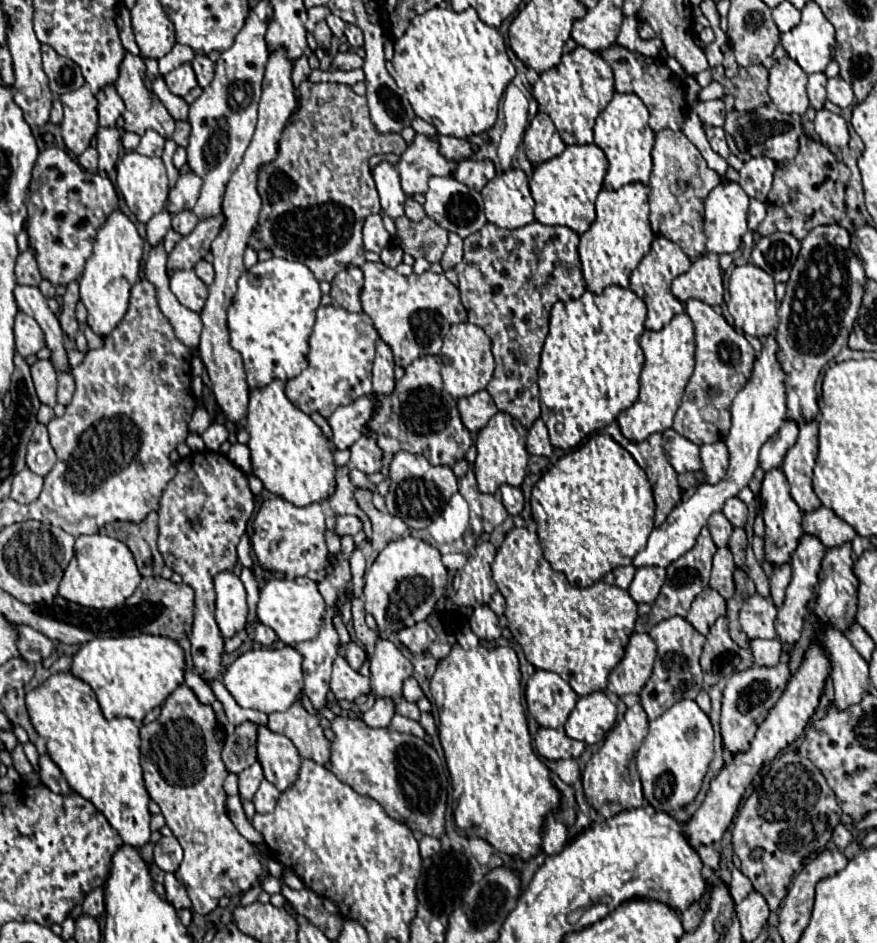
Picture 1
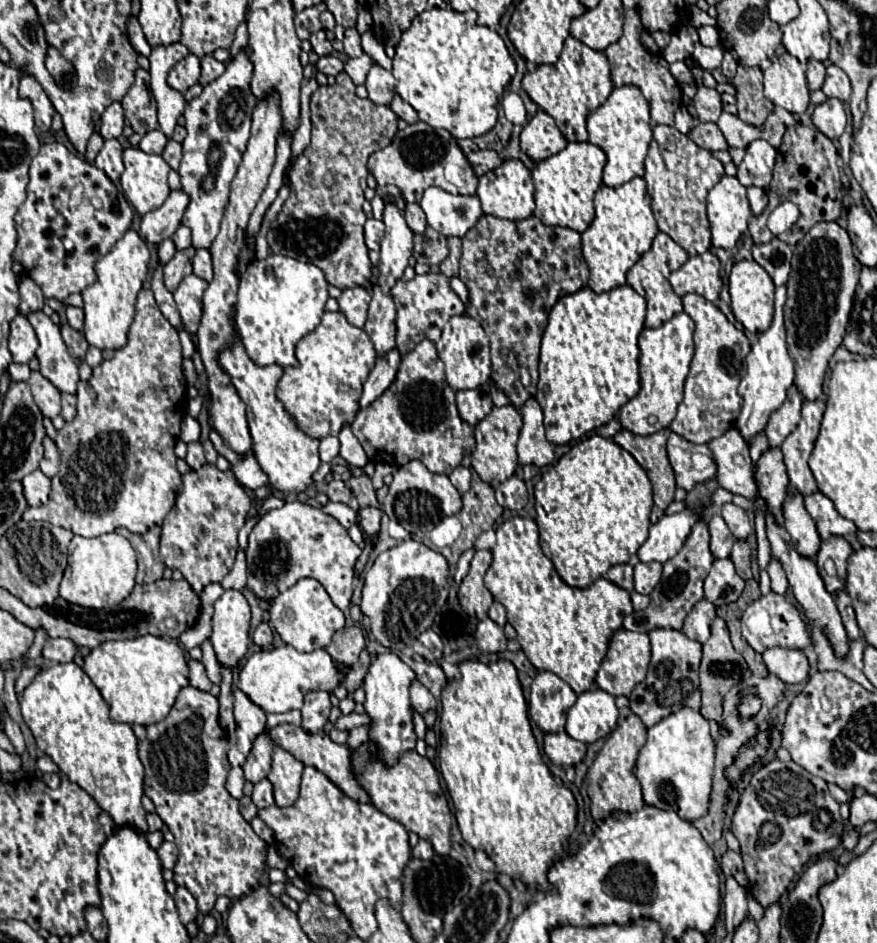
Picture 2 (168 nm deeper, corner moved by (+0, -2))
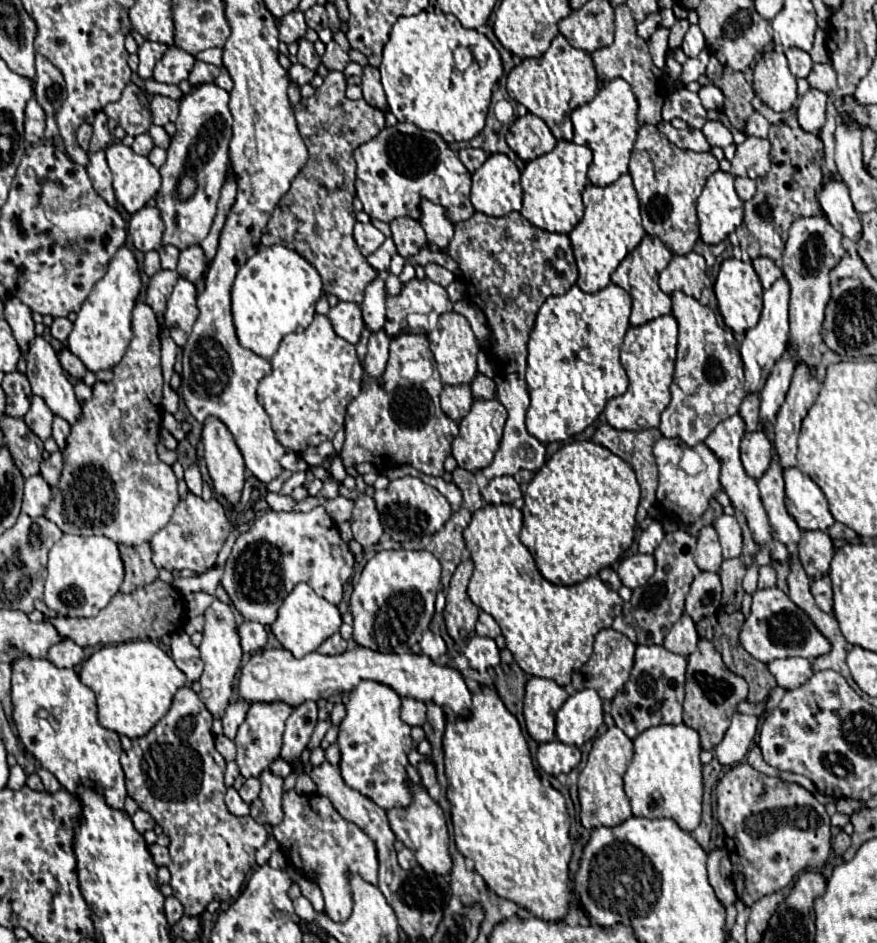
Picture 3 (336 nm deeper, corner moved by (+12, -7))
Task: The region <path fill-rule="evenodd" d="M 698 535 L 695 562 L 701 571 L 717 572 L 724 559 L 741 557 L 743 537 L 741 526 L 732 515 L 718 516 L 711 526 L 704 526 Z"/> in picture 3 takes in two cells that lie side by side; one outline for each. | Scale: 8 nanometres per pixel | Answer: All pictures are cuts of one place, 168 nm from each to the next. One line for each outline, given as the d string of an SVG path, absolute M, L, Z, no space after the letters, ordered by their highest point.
M722 514L714 520L712 526L718 533L723 557L725 559L741 557L743 537L737 519L732 515Z
M712 525L702 527L699 533L695 550L695 562L701 571L717 572L725 559L718 533Z

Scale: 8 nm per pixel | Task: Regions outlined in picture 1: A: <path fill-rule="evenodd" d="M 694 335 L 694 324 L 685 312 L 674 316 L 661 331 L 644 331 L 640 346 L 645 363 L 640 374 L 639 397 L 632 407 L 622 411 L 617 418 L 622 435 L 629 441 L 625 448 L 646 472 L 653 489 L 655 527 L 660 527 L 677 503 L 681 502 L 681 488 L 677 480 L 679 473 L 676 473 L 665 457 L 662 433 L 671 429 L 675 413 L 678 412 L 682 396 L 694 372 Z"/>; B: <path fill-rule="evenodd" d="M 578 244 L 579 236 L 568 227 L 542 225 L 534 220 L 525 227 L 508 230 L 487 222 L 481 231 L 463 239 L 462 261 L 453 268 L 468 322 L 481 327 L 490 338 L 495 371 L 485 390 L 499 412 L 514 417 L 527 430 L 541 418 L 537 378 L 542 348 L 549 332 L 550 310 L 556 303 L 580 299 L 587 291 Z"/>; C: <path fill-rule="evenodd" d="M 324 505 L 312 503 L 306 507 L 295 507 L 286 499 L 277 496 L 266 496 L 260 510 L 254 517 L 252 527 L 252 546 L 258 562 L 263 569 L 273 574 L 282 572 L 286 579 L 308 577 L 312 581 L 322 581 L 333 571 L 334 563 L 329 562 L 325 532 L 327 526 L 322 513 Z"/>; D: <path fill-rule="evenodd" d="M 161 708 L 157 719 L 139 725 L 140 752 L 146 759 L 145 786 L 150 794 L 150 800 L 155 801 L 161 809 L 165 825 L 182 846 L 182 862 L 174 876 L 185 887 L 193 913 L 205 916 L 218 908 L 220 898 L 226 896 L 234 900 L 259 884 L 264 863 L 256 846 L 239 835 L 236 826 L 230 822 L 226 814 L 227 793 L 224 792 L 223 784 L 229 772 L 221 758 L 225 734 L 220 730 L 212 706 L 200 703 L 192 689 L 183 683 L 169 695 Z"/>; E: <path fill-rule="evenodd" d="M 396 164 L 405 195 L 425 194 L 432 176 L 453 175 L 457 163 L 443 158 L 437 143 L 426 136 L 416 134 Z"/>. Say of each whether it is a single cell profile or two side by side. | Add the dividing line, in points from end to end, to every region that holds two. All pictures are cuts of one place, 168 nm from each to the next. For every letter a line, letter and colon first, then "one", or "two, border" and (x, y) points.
A: two, border (661, 434), (653, 432), (639, 442), (629, 442)
B: one
C: one
D: one
E: one

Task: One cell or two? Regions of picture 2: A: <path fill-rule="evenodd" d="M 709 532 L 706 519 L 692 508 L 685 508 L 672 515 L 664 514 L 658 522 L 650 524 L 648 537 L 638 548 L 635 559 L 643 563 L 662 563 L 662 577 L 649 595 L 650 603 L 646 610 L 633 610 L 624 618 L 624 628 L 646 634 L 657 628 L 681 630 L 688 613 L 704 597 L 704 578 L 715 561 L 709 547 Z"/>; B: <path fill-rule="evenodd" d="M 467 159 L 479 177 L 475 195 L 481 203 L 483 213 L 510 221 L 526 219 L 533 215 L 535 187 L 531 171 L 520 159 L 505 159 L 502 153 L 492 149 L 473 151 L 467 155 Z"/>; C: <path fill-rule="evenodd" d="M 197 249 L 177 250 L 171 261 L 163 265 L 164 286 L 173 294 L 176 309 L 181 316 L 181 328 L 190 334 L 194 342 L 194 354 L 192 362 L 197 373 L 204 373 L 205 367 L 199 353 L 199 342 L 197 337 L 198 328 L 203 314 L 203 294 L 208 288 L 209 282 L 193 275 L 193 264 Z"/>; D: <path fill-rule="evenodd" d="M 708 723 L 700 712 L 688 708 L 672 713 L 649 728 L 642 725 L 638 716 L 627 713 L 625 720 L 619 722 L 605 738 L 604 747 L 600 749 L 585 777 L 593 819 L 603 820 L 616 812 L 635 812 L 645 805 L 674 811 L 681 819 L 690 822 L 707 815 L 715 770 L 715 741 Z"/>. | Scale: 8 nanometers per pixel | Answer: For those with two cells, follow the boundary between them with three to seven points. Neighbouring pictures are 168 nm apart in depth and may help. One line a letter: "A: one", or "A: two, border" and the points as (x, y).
A: two, border (701, 516), (691, 526), (681, 547), (663, 564)
B: two, border (505, 159), (492, 168), (479, 178)
C: two, border (192, 274), (188, 274), (177, 285), (173, 294)
D: two, border (647, 728), (645, 743), (639, 750), (634, 765), (635, 777), (639, 783), (645, 804)

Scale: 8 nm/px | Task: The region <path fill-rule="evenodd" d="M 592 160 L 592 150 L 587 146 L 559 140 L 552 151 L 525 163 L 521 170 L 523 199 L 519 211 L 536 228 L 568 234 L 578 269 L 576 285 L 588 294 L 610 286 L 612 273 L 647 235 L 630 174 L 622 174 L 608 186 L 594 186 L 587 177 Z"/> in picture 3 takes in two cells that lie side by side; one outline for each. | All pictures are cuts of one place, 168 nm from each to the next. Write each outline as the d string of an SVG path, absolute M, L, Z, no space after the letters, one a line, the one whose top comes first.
M559 140L552 151L525 163L521 170L523 199L520 214L530 224L547 232L572 232L584 215L582 194L589 184L587 172L592 160L592 150L587 146Z
M629 173L622 174L608 186L589 183L582 194L584 215L572 232L568 233L578 269L576 285L588 294L595 294L610 286L611 276L628 253L647 235L644 231L640 201Z

